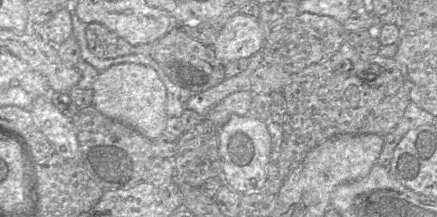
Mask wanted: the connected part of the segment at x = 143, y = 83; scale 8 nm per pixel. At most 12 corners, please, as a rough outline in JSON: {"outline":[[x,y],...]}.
{"outline":[[152,67],[99,73],[92,105],[151,141],[165,133],[166,88]]}

